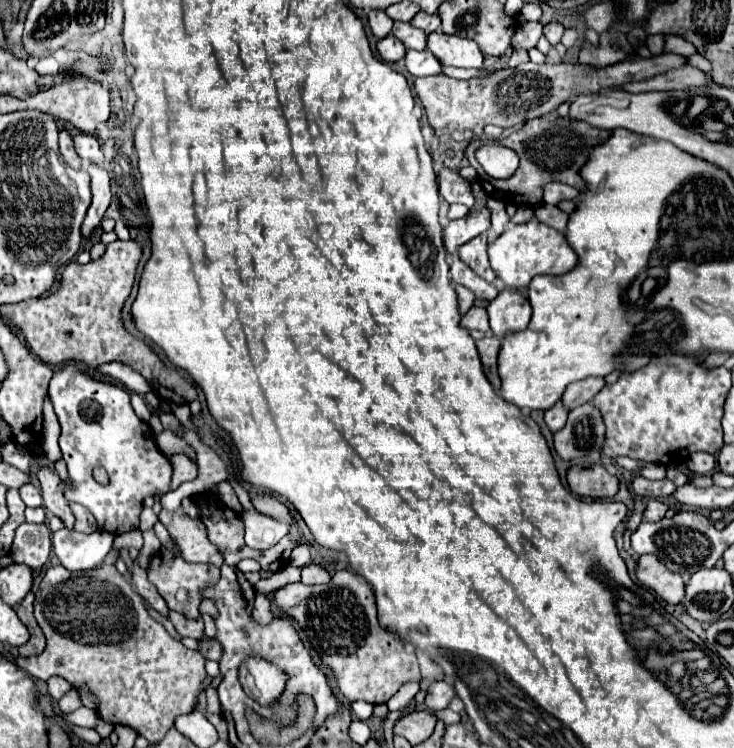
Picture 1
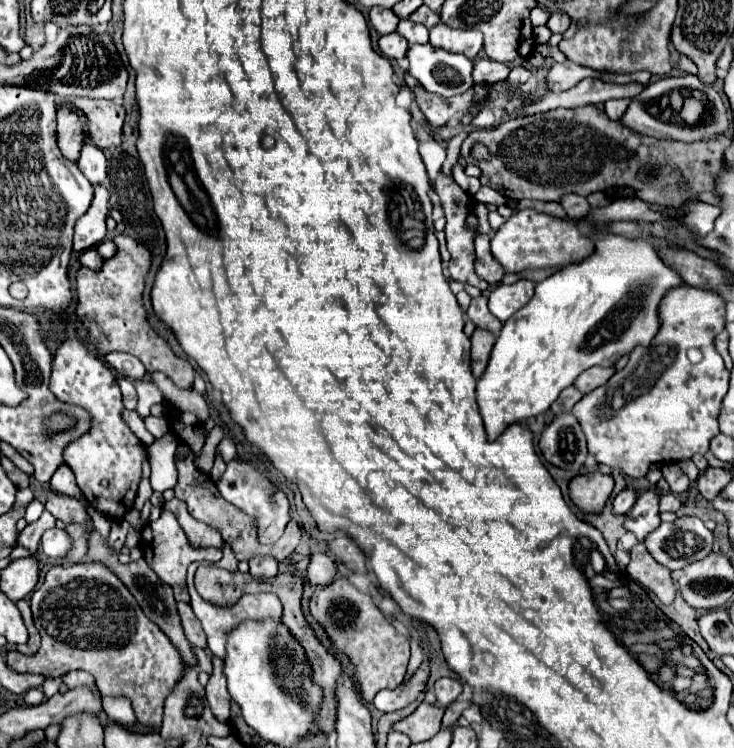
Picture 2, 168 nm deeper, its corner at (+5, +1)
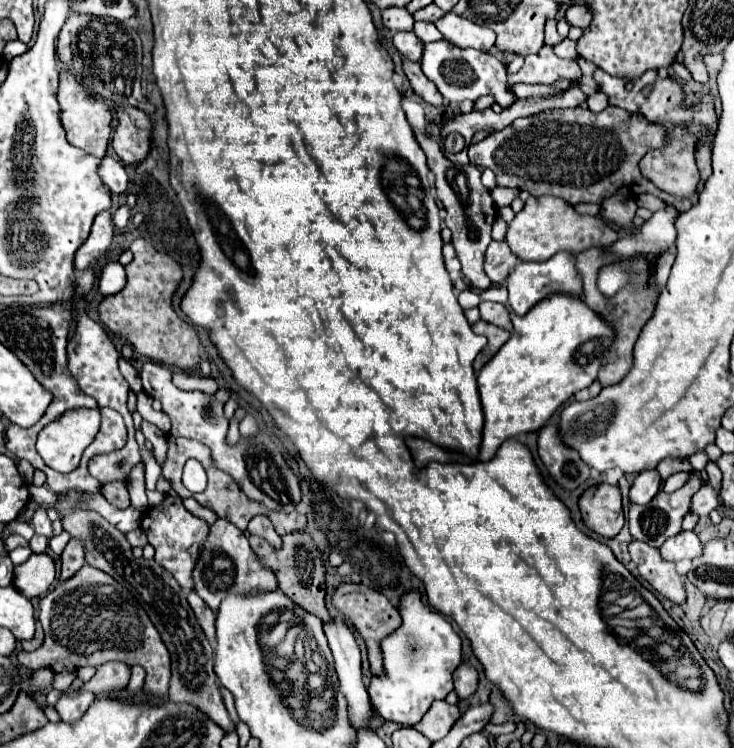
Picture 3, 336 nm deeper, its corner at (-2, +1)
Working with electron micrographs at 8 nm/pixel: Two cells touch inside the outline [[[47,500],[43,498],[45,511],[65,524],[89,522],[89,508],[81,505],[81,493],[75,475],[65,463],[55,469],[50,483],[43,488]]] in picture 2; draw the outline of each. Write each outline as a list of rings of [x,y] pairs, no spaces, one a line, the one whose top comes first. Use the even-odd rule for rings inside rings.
[[[65,463],[60,464],[59,467],[55,469],[48,486],[51,491],[55,491],[59,494],[72,496],[76,499],[84,497],[84,494],[81,493],[79,486],[77,486],[75,475],[73,475],[71,468],[69,468],[69,466]]]
[[[48,485],[43,490],[47,494],[47,500],[43,498],[45,511],[51,513],[55,519],[62,520],[65,524],[89,522],[89,508],[83,507],[80,499],[51,491]]]

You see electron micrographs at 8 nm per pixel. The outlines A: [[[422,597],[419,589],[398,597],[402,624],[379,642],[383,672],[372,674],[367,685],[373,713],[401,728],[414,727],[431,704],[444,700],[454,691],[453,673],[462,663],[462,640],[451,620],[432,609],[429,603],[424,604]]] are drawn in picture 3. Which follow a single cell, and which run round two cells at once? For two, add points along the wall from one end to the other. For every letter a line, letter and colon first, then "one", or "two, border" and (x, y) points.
A: one

